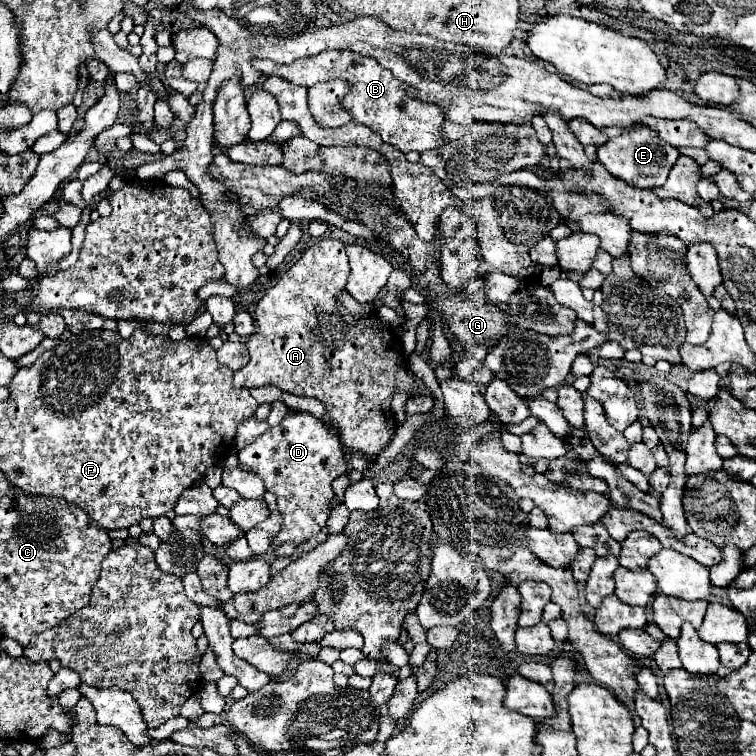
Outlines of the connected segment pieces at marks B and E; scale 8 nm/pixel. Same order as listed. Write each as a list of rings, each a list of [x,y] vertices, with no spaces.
[[[322,52],[322,56],[300,58],[300,60],[294,60],[292,64],[276,64],[272,60],[252,60],[252,66],[264,78],[278,76],[304,88],[310,88],[318,82],[336,80],[336,78],[346,80],[350,84],[350,92],[346,94],[346,100],[342,100],[342,104],[352,114],[354,122],[368,126],[386,144],[398,148],[404,154],[408,154],[410,150],[426,152],[426,150],[432,150],[434,144],[446,144],[446,140],[442,140],[438,132],[440,124],[444,122],[440,106],[438,110],[410,110],[408,104],[418,100],[406,92],[406,86],[400,80],[396,80],[390,70],[382,68],[368,56],[354,54],[354,52]]]
[[[642,126],[628,128],[620,136],[610,138],[606,144],[598,146],[598,162],[612,176],[616,176],[616,178],[624,180],[626,184],[636,186],[640,190],[660,188],[666,182],[668,172],[672,170],[678,154],[680,152],[674,146],[666,144],[664,140],[658,140],[658,136],[654,136],[654,132],[650,132],[648,128],[642,128]]]

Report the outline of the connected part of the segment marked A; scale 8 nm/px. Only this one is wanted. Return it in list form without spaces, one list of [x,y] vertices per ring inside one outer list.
[[[324,238],[308,248],[308,252],[278,280],[276,286],[266,290],[264,298],[256,304],[256,332],[246,338],[250,359],[245,367],[234,373],[233,382],[236,387],[247,389],[274,384],[288,394],[322,400],[326,404],[328,416],[334,422],[334,428],[338,430],[344,452],[364,452],[366,456],[378,456],[390,444],[396,432],[396,418],[390,408],[392,394],[396,388],[410,392],[414,378],[406,368],[398,334],[378,316],[350,316],[350,312],[346,312],[336,300],[336,294],[346,286],[348,274],[348,256],[340,240]]]

